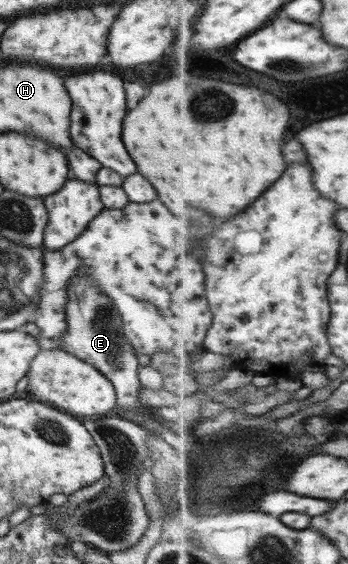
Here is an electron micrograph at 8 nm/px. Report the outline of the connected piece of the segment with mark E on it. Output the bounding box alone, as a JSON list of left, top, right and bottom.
[59,274,146,411]

